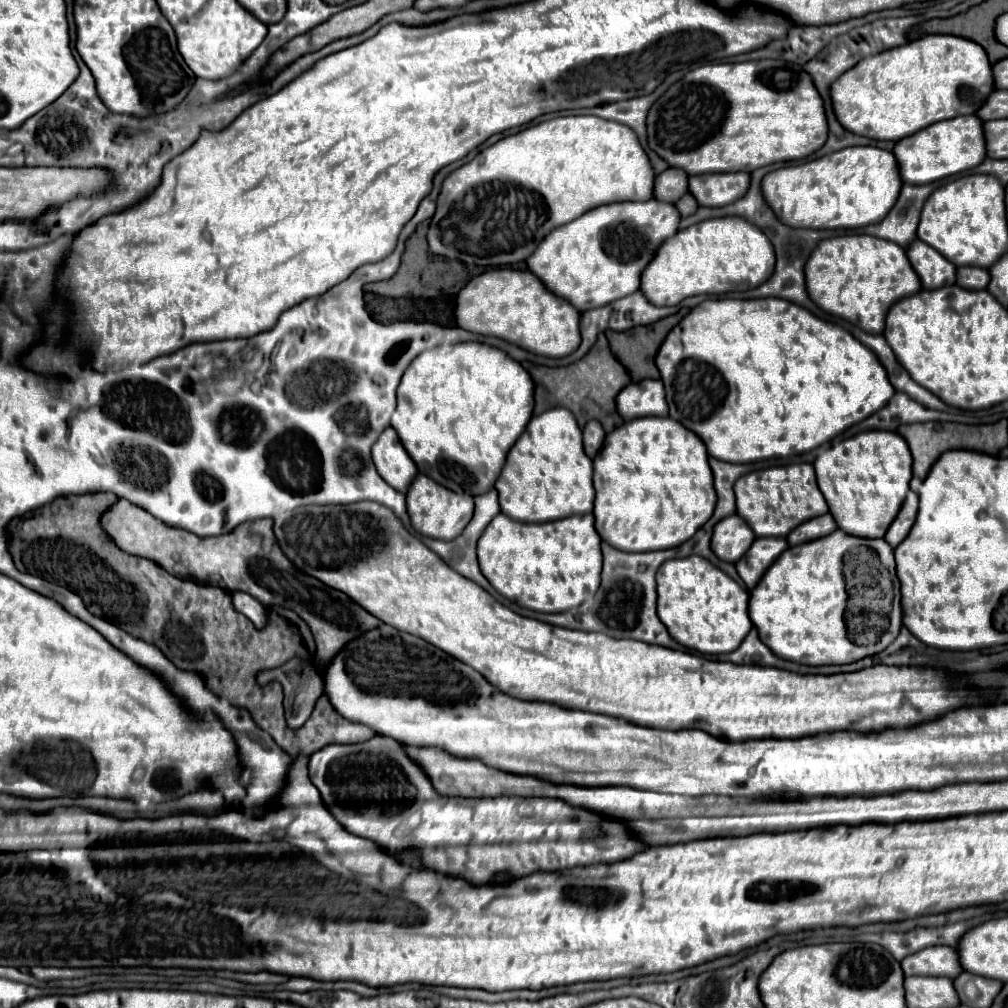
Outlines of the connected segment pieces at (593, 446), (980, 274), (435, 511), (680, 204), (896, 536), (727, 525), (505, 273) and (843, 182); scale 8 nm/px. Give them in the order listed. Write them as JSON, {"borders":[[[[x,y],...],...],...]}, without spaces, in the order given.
{"borders":[[[[588,420],[586,428],[584,428],[584,450],[590,458],[594,458],[600,452],[604,438],[606,438],[606,432],[604,432],[602,424],[598,420]]],[[[962,266],[958,268],[956,274],[956,284],[962,288],[970,288],[970,290],[984,290],[990,282],[990,274],[986,268],[970,268],[970,266]]],[[[418,474],[414,482],[410,484],[406,492],[406,504],[408,504],[408,514],[410,514],[414,530],[438,540],[458,538],[458,534],[462,534],[462,530],[466,528],[466,524],[472,520],[472,514],[474,514],[472,496],[450,492],[448,488],[442,488],[436,480],[430,480],[424,474]]],[[[686,194],[682,196],[682,200],[676,202],[676,208],[680,208],[682,216],[692,216],[698,210],[698,200],[692,194]]],[[[908,492],[908,498],[904,500],[902,510],[898,512],[896,520],[890,524],[890,528],[888,528],[886,536],[884,536],[884,540],[886,540],[892,548],[896,548],[896,546],[908,536],[908,532],[910,532],[914,520],[916,520],[916,512],[918,512],[918,494]]],[[[732,514],[714,526],[712,552],[720,560],[734,564],[744,556],[746,548],[750,548],[754,538],[756,536],[750,530],[750,526],[738,514]]],[[[490,268],[472,278],[456,300],[456,324],[464,330],[504,338],[528,352],[562,358],[572,354],[580,342],[580,312],[566,298],[550,292],[530,270]]],[[[874,146],[844,148],[798,166],[784,166],[762,180],[766,202],[784,224],[816,230],[878,224],[896,204],[900,190],[902,176],[896,156]]]]}

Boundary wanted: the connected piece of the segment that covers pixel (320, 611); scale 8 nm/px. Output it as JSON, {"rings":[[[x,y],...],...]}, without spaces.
{"rings":[[[122,498],[118,500],[118,504],[114,504],[114,508],[110,508],[110,512],[106,512],[106,516],[102,516],[102,528],[124,552],[154,560],[170,574],[188,580],[192,578],[200,584],[214,584],[226,588],[228,592],[242,590],[266,606],[278,604],[294,610],[300,618],[304,618],[310,624],[318,648],[318,670],[320,674],[324,674],[330,660],[334,660],[334,656],[348,642],[352,642],[354,636],[362,636],[364,632],[378,628],[382,622],[344,592],[338,592],[326,586],[324,582],[294,568],[294,564],[282,554],[272,526],[274,520],[266,518],[246,522],[226,536],[196,538],[194,534],[182,528],[166,526],[150,512]]]}

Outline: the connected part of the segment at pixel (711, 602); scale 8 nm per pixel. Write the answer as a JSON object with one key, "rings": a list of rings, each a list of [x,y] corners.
{"rings":[[[688,556],[680,560],[668,560],[656,572],[656,590],[658,590],[658,618],[668,628],[668,634],[682,646],[698,650],[702,654],[728,654],[734,652],[746,634],[752,630],[748,618],[748,592],[740,588],[728,574],[718,570],[714,564],[700,556]]]}

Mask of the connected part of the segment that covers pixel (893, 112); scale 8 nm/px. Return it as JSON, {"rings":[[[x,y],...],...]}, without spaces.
{"rings":[[[930,34],[860,60],[850,72],[844,72],[838,80],[834,80],[832,100],[838,120],[850,132],[876,140],[902,140],[936,122],[950,120],[954,116],[976,114],[994,90],[994,70],[986,50],[980,44],[952,34]]]}

